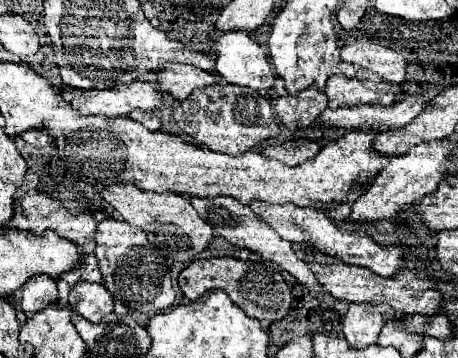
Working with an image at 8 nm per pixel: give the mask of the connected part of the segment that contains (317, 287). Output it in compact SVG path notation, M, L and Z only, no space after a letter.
M190 197L190 203L194 205L194 209L198 211L200 217L204 217L204 221L214 229L214 235L220 235L224 239L228 239L232 245L242 247L242 249L250 249L254 253L258 253L260 257L272 261L274 265L282 267L286 273L290 273L296 281L300 281L302 285L306 285L308 291L312 293L320 293L324 297L328 297L334 305L338 303L330 293L324 293L324 287L316 281L316 275L312 273L312 269L308 267L306 261L298 259L294 245L290 241L280 239L280 235L260 217L256 217L256 213L252 213L252 209L248 205L242 205L240 201L232 199L232 197L212 197L212 199L198 199L198 197Z

